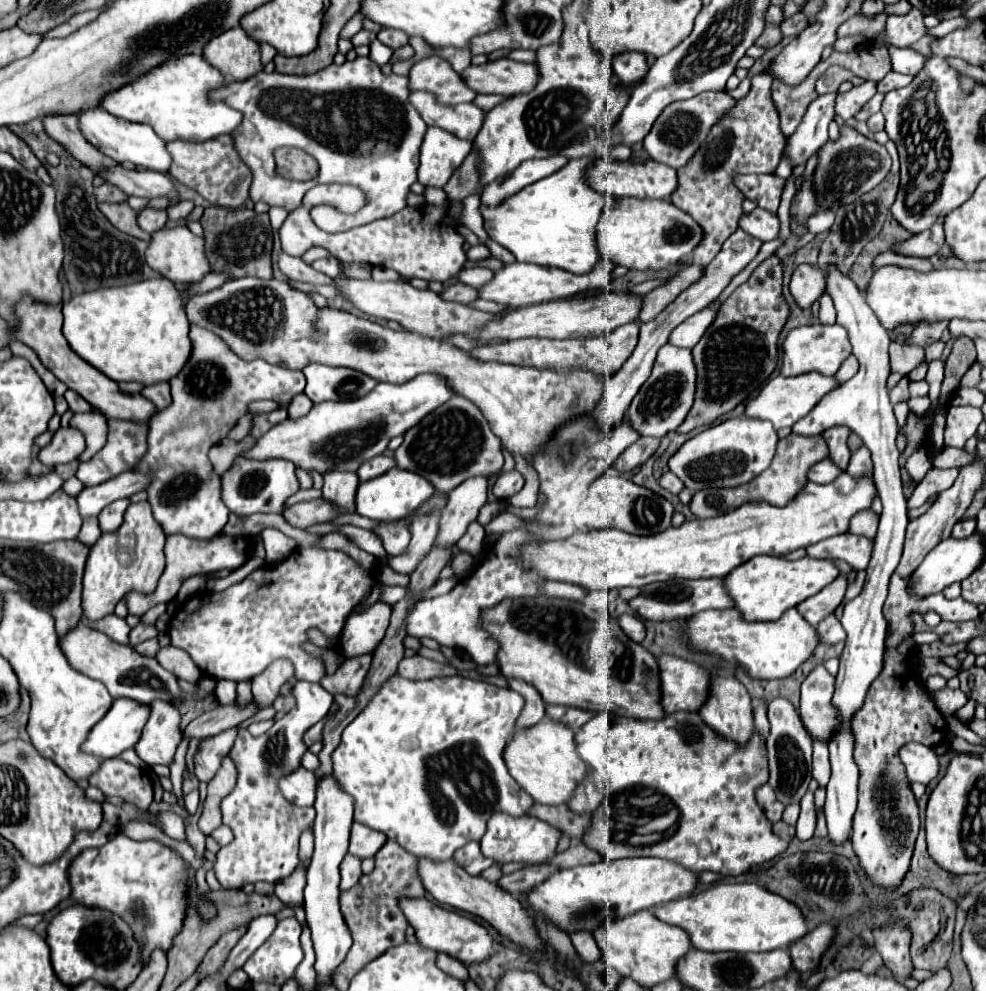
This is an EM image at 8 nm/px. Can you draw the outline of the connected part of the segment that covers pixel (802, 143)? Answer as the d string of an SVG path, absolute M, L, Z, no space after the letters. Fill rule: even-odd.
M835 92L823 94L817 100L813 100L807 108L807 114L803 116L803 122L791 134L789 144L785 148L787 156L791 156L791 166L799 166L811 158L815 150L819 150L829 138L827 138L827 126L835 116Z

